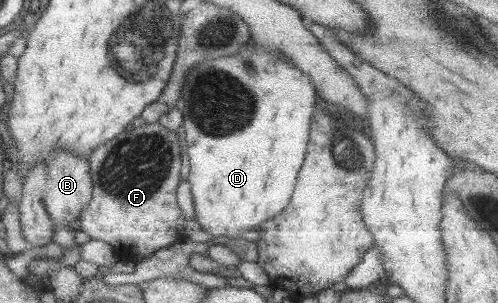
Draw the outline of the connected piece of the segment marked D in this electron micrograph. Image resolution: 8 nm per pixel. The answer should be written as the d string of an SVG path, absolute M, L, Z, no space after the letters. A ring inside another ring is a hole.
M251 42L245 43L236 54L204 60L187 72L180 98L185 105L182 126L185 132L184 140L187 146L188 162L190 163L187 181L193 201L194 220L199 224L201 231L203 230L211 235L211 239L217 238L217 236L240 238L243 232L256 230L262 222L279 214L289 204L296 183L296 176L304 159L307 132L309 132L311 117L313 116L315 97L313 85L306 74L297 70L294 64L291 64L284 56L280 56L278 52L255 48Z

